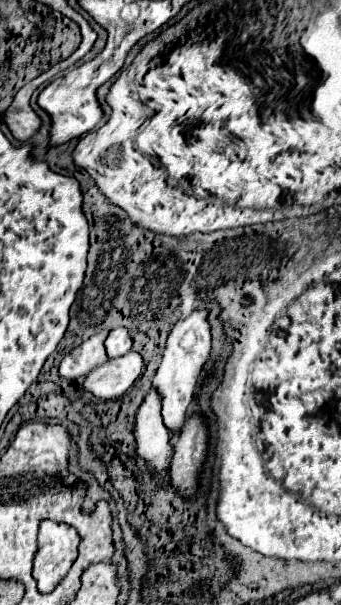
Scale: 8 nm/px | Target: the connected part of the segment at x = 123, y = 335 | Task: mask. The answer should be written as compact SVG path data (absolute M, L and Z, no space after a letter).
M115 328L109 332L107 340L105 340L105 346L107 346L107 356L109 358L117 358L117 356L123 356L131 350L131 336L129 336L129 330L127 328Z

